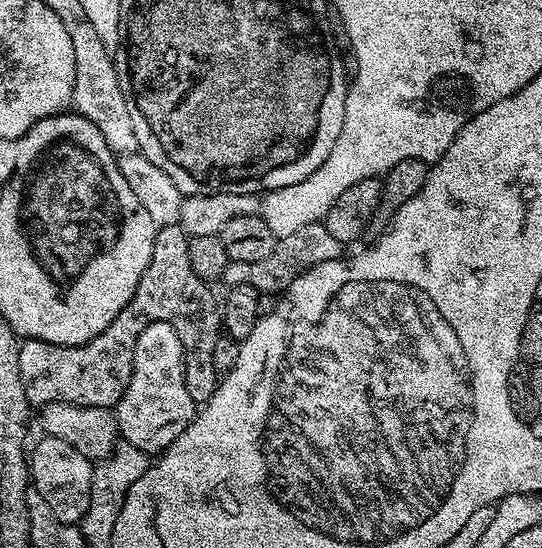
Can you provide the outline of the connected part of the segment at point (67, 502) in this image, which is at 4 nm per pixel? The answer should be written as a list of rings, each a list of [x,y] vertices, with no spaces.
[[[41,436],[41,441],[30,449],[30,481],[46,499],[46,507],[62,523],[74,525],[84,520],[90,507],[90,487],[92,486],[93,462],[82,451],[78,451],[66,439]]]

